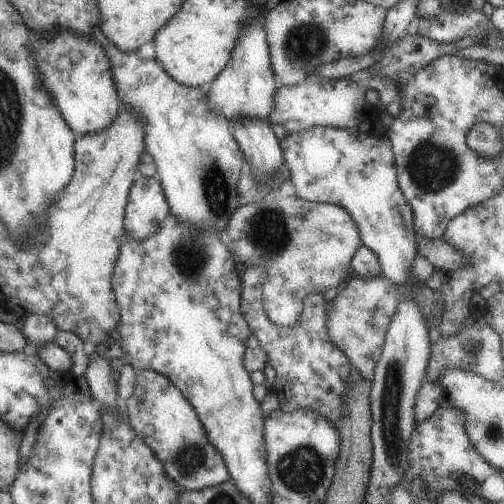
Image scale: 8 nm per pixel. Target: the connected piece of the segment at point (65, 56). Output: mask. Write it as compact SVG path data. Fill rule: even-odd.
M62 31L51 37L38 35L36 38L31 42L31 54L37 73L72 132L77 136L85 135L112 124L113 118L120 114L122 104L113 81L109 58L97 37L85 40L80 35Z

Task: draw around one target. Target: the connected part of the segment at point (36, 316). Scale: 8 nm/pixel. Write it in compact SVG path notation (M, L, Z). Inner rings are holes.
M29 312L23 318L23 335L28 344L27 350L37 354L40 345L55 342L58 328L54 319L44 313Z

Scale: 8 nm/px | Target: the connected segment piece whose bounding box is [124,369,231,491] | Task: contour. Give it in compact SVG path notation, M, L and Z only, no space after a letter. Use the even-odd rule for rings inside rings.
M150 369L138 371L134 392L124 403L127 421L163 464L165 475L180 488L199 491L230 480L224 459L208 440L196 411L167 376Z

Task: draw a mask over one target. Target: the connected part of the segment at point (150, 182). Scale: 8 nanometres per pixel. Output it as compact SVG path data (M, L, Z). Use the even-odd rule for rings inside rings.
M153 176L137 177L128 195L123 227L126 236L143 241L160 230L163 220L170 214L162 185Z

